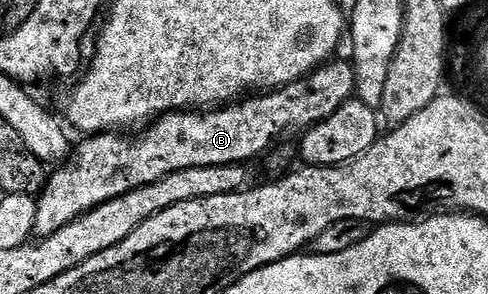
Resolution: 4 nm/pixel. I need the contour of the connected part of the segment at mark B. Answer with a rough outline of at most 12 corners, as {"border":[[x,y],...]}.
{"border":[[350,60],[74,146],[35,237],[189,167],[251,163],[352,100]]}

